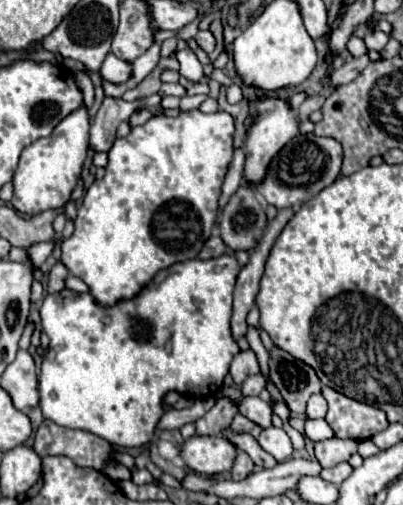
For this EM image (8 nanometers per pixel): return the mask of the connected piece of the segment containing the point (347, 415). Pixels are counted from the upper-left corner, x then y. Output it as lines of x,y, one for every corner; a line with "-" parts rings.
323,386
321,394
329,404
325,420
335,430
337,438
363,440
387,428
387,418
383,410
351,400
329,386

